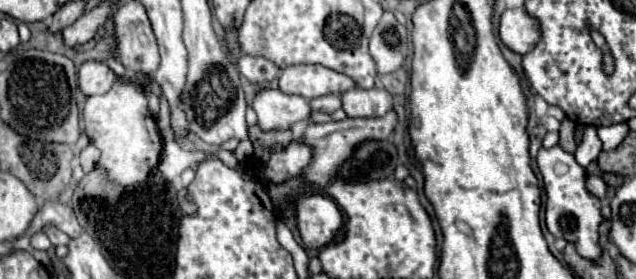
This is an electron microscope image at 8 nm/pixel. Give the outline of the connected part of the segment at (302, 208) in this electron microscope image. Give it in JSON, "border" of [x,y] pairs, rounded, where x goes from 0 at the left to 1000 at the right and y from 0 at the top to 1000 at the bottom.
{"border":[[[475,699],[462,749],[478,885],[484,892],[513,885],[528,857],[541,806],[541,778],[531,735],[513,699]]]}

